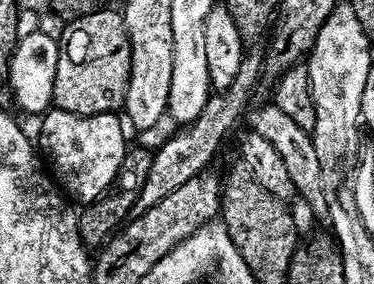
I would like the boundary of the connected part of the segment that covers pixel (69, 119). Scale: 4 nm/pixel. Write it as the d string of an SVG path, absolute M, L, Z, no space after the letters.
M51 107L41 120L46 128L39 130L36 140L45 159L49 163L51 160L55 170L63 176L60 184L65 195L75 201L95 200L114 181L116 170L120 170L120 162L124 162L126 157L128 143L126 132L122 129L123 117L118 112L81 116Z

